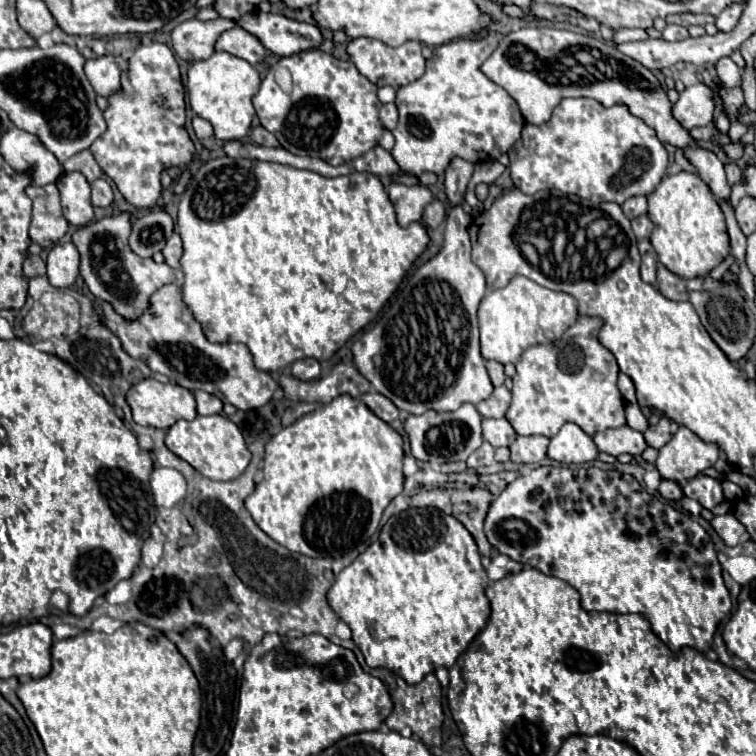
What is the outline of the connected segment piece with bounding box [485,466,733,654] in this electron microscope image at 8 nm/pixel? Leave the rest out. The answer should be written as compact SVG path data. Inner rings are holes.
M569 466L535 468L499 494L485 518L485 534L501 554L569 582L581 594L581 604L587 612L643 614L653 632L673 652L693 648L705 654L713 644L719 622L729 616L733 606L711 536L687 514L643 490L631 474Z

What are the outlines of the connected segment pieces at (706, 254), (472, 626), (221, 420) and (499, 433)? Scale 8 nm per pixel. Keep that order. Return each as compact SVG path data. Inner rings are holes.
M679 172L673 176L665 176L659 186L647 196L647 200L649 218L655 224L651 244L667 270L681 278L707 276L729 256L725 216L713 192L697 174Z
M409 508L409 510L405 510L405 512L397 514L397 516L391 516L387 520L387 524L381 528L379 538L363 554L359 554L355 562L351 562L347 568L343 568L339 572L339 576L335 578L335 582L333 582L333 586L331 586L329 594L327 594L327 600L329 600L329 606L335 610L335 614L349 624L349 628L353 632L353 642L361 648L367 666L393 670L395 674L399 674L401 678L405 678L405 682L417 684L427 674L435 672L437 668L449 668L449 666L453 666L453 662L465 652L465 648L475 638L475 634L487 624L489 614L491 614L489 600L485 596L487 584L489 584L489 578L487 578L487 572L485 572L483 564L481 564L481 554L477 550L477 544L475 544L473 536L469 534L469 530L459 520L455 520L453 516L443 514L437 508Z
M223 414L197 416L191 422L179 420L175 426L167 430L165 444L173 454L189 462L197 472L211 480L233 480L241 476L251 462L251 452L247 450L241 430Z
M499 418L499 420L483 420L483 438L493 446L493 448L499 448L499 446L511 446L517 438L517 432L513 430L513 426L505 420L505 418Z

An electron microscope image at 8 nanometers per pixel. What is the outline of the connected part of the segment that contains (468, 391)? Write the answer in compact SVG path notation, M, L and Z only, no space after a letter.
M453 158L453 162L449 164L449 168L447 168L447 172L445 172L445 192L447 192L447 196L449 196L449 200L451 200L451 204L453 204L455 208L449 210L447 220L445 220L445 222L447 222L447 224L445 224L445 244L443 244L441 252L439 252L435 258L427 260L423 266L419 266L419 268L399 286L399 290L393 294L393 298L391 298L391 300L387 302L387 306L381 310L381 314L379 314L375 326L371 326L371 328L367 328L363 334L359 334L357 340L353 342L353 348L351 348L359 372L373 384L373 388L375 388L379 394L385 394L399 410L405 410L405 412L409 412L409 414L423 414L425 410L431 410L431 408L433 408L433 410L457 410L463 402L477 404L477 402L489 398L491 392L493 392L493 384L491 384L489 374L487 374L487 370L485 370L485 358L483 358L481 352L479 352L479 330L477 330L477 308L479 308L481 298L483 298L485 292L487 292L487 286L485 286L485 276L483 276L481 270L471 262L471 242L469 242L469 234L467 234L469 224L471 224L471 216L467 216L467 214L457 206L459 200L463 198L465 190L467 190L467 184L469 184L469 180L471 180L471 174L473 174L473 164L471 164L471 162L465 162L465 160L461 160L461 158Z

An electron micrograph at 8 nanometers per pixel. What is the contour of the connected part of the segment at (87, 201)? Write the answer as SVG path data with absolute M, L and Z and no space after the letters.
M65 172L57 178L57 188L61 194L61 206L67 222L73 226L85 226L95 220L89 182L79 172Z

